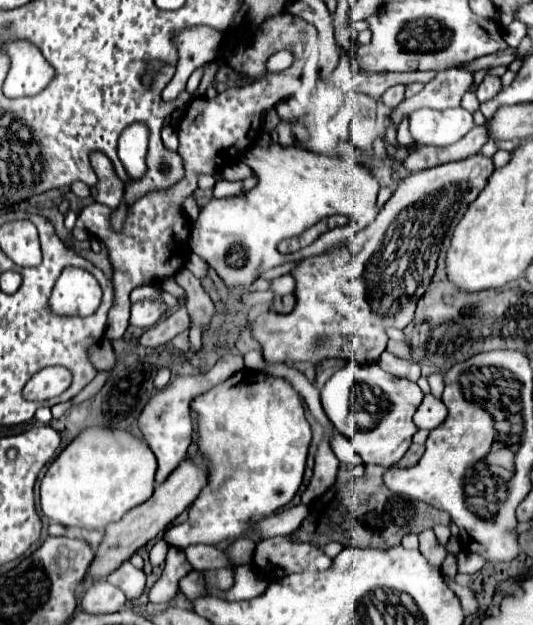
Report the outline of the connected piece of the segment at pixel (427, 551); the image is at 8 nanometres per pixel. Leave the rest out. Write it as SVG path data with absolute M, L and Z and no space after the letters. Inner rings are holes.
M429 528L429 530L423 530L419 534L419 550L421 554L435 566L435 568L441 568L445 556L447 556L447 550L439 544L435 532Z

